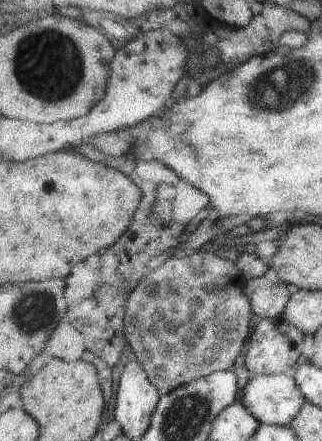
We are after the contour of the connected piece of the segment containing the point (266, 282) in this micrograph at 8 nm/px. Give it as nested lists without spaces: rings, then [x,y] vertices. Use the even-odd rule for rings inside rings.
[[[271,271],[260,278],[245,280],[243,289],[258,320],[283,315],[291,296],[296,291],[295,287]]]

